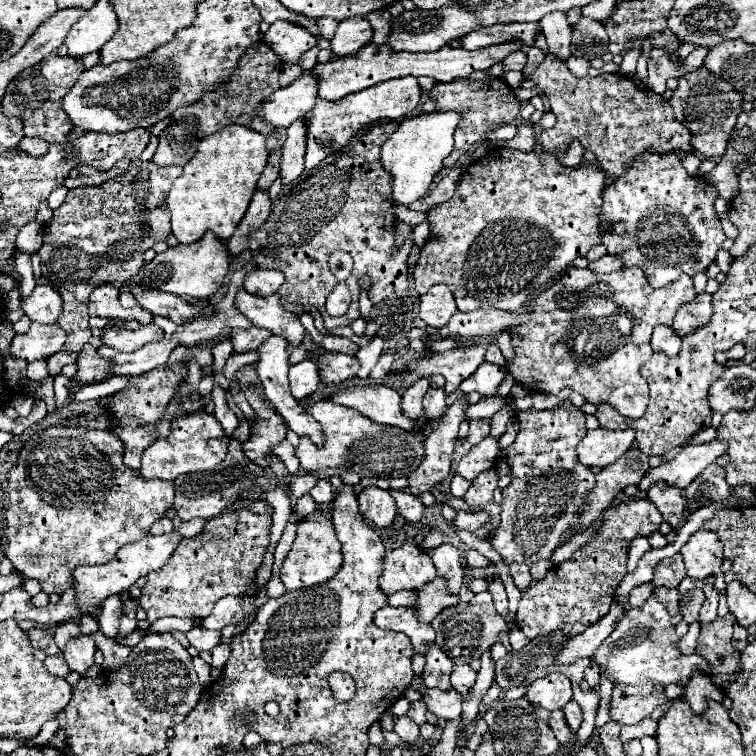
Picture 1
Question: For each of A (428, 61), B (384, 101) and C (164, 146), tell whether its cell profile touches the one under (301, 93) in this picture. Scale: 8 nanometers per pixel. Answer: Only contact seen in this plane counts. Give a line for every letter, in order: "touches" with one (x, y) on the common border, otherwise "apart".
A: touches (317, 82)
B: touches (310, 109)
C: touches (260, 103)

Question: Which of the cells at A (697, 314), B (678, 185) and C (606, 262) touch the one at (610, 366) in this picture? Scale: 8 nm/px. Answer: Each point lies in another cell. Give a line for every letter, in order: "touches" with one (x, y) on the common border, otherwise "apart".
A: touches (681, 307)
B: touches (649, 280)
C: touches (604, 273)

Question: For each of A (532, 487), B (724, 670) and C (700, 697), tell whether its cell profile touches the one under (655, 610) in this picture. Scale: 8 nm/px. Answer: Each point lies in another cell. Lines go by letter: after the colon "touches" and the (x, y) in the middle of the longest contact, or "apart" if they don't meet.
A: apart
B: touches (705, 659)
C: touches (693, 673)

